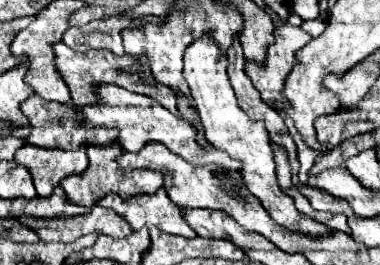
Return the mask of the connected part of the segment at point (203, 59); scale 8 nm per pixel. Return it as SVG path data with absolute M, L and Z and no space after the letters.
M210 32L200 36L200 40L194 40L184 52L184 78L190 86L190 94L200 112L200 118L202 118L202 124L206 130L206 140L214 148L224 150L230 158L236 158L242 162L240 176L242 176L244 184L248 184L248 190L260 200L260 204L264 204L264 210L270 212L270 216L272 216L272 220L276 220L276 224L280 224L292 232L304 232L308 236L330 236L334 232L332 228L298 212L294 206L294 200L286 192L280 190L280 186L276 182L276 164L274 164L274 156L272 156L272 144L270 144L268 130L266 130L264 122L260 122L260 120L256 122L256 120L248 118L248 114L238 106L234 90L228 82L226 68L228 68L228 58L222 52L222 48L216 44L216 40L212 38Z

